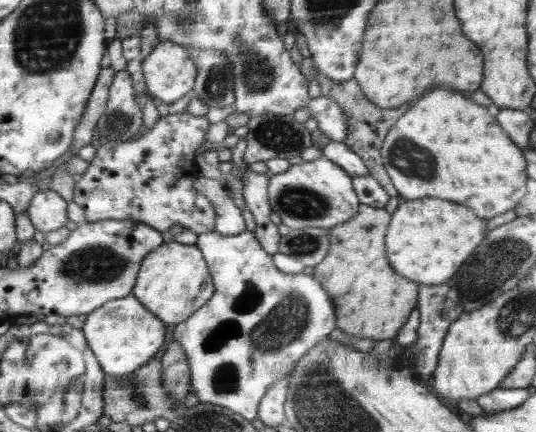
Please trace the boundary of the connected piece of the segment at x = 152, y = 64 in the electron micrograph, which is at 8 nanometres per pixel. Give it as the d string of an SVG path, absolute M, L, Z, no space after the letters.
M171 39L160 41L142 68L147 90L159 102L178 102L197 84L198 67L190 49Z

